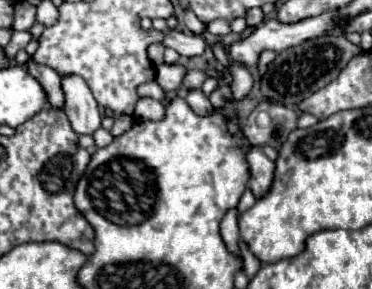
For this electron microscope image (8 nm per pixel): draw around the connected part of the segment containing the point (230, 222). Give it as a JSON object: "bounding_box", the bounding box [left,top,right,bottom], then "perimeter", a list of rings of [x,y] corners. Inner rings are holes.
{"bounding_box":[220,210,240,254],"perimeter":[[[228,210],[228,214],[224,216],[224,220],[220,224],[220,232],[222,232],[222,238],[228,244],[230,252],[240,254],[240,250],[238,250],[238,220],[236,220],[236,210]]]}

